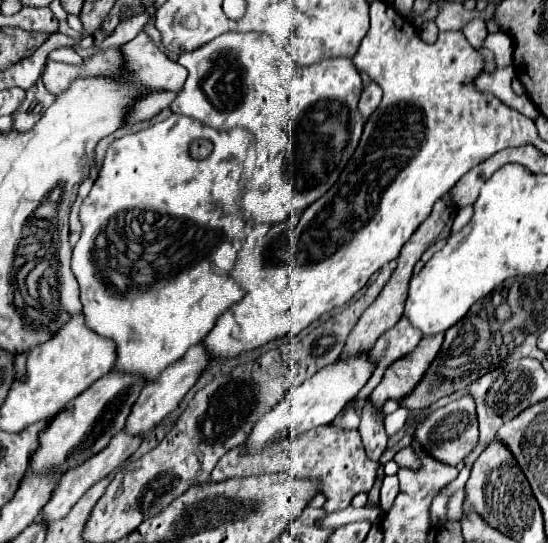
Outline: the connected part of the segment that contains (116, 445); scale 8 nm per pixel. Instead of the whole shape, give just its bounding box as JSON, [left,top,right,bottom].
[41,432,141,526]

